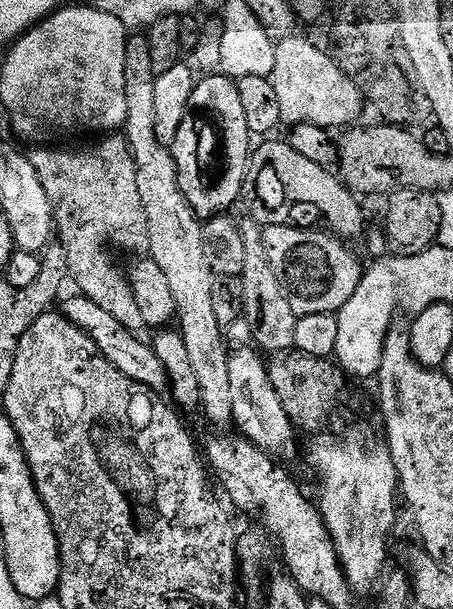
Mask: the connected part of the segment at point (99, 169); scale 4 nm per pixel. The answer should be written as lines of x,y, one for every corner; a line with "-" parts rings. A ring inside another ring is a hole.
108,134
100,140
97,144
92,144
89,148
40,148
36,153
31,153
31,159
37,168
38,174
41,176
41,182
48,192
50,198
55,204
55,231
61,236
64,235
63,243
66,245
69,254
68,271
71,279
76,280
76,284
80,287
79,291
83,295
87,296
89,300
98,302
98,306
102,306
102,310
106,310
116,320
117,325
121,329
127,330
132,334
140,334
140,332
146,328
146,323
143,318
142,306
138,304
138,298
134,290
132,289
132,281
126,275
125,269
119,268
116,265
116,256
112,253
112,248
108,244
125,244
126,247
132,248
140,239
149,235
148,231
148,215
146,214
146,206
144,205
144,199
142,198
142,190
138,190
138,170
140,167
136,165
136,156
132,152
132,146
128,143
127,139
120,134

